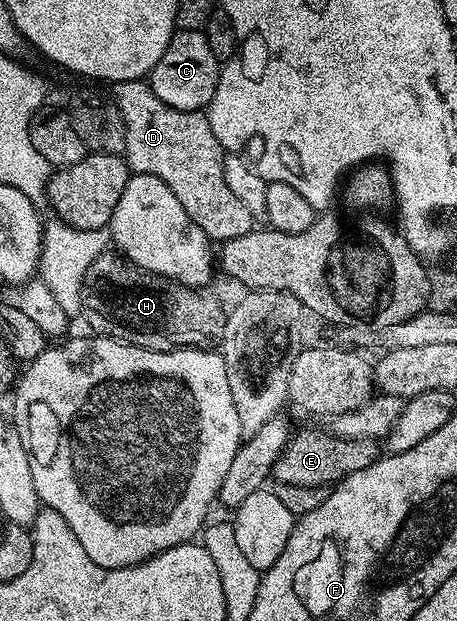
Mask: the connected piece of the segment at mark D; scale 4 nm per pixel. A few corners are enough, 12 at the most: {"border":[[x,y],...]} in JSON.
{"border":[[115,82],[127,166],[215,243],[255,229],[201,110]]}

